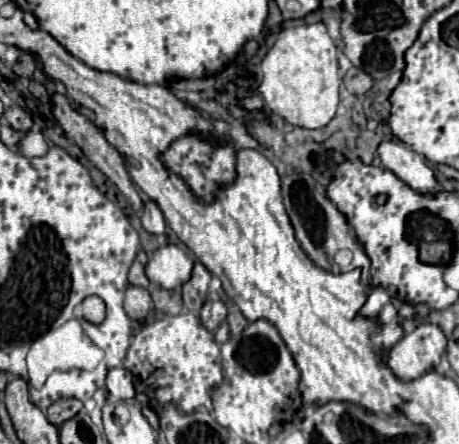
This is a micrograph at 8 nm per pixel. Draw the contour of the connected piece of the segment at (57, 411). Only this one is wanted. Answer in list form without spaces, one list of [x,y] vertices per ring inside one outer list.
[[[60,400],[60,402],[54,402],[54,404],[46,410],[46,418],[48,418],[54,426],[60,428],[64,422],[72,420],[80,410],[82,410],[82,402],[80,402],[80,400]]]

